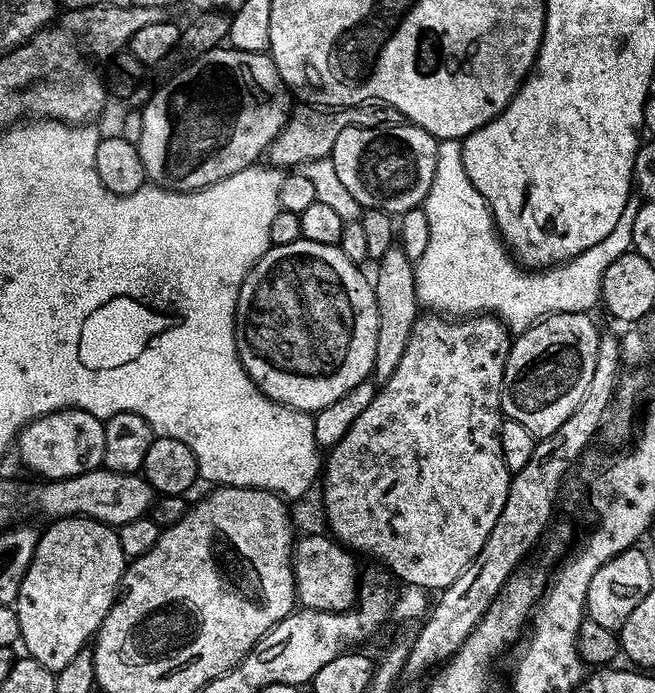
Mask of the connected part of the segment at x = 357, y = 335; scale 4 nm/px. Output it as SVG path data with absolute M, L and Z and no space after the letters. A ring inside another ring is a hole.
M303 238L290 242L286 246L271 245L262 259L248 272L248 277L242 282L242 290L238 294L238 306L236 307L236 345L242 366L246 374L254 381L256 387L287 408L296 408L300 412L321 412L326 406L338 402L338 398L345 396L358 382L369 379L373 375L374 350L378 342L378 306L376 305L376 290L371 279L363 276L361 265L355 264L346 254L342 254L339 246L323 244L322 242L310 242Z

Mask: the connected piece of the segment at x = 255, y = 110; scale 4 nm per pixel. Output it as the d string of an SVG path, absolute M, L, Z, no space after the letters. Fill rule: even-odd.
M219 46L172 73L157 87L142 109L142 138L138 145L144 175L158 188L194 192L238 170L251 168L265 155L288 120L290 93L268 52L247 52Z

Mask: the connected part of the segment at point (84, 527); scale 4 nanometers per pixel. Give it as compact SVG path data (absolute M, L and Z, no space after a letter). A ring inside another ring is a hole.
M65 516L53 519L49 524L52 525L45 532L41 531L39 533L36 549L34 550L34 558L22 578L20 593L17 594L14 601L14 611L18 618L18 626L20 627L20 640L22 645L24 644L25 650L28 651L25 653L31 659L42 662L42 666L46 666L50 671L57 673L62 670L62 666L66 666L66 662L70 662L70 658L74 658L74 654L78 654L78 650L89 647L90 641L100 631L106 614L112 609L112 603L115 602L118 593L121 591L126 557L122 550L119 531L115 527L103 524L100 520L91 520L88 516Z

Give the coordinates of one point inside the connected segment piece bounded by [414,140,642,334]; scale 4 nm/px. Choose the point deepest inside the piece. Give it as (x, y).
(466, 270)

